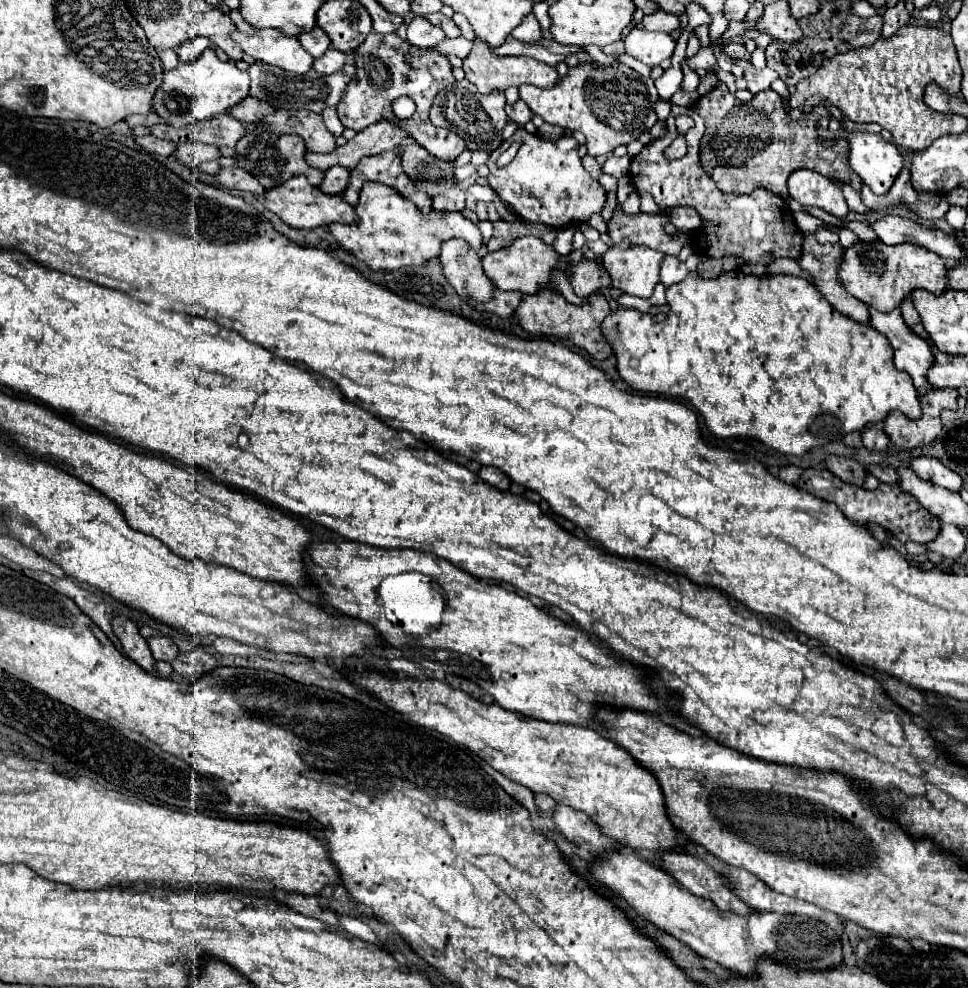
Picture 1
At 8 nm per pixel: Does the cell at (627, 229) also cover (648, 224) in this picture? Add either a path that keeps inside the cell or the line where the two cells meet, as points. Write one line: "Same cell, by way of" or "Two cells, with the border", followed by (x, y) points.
Same cell, by way of (638, 225)

